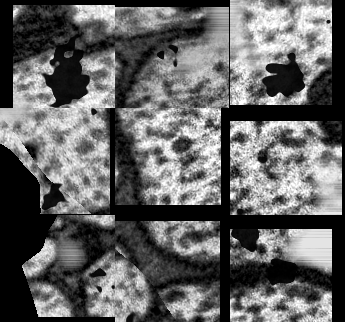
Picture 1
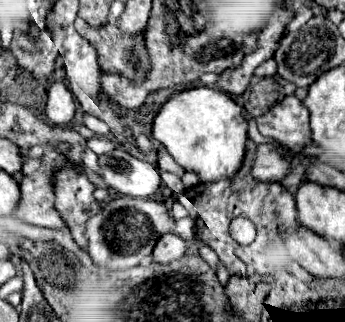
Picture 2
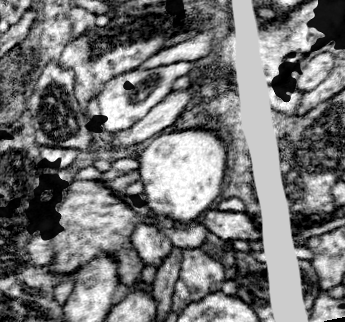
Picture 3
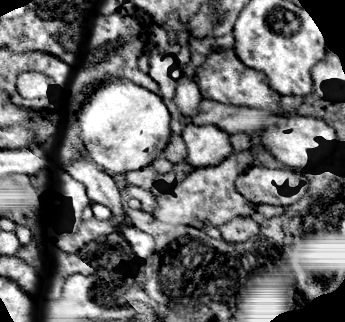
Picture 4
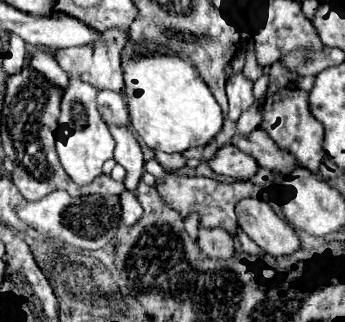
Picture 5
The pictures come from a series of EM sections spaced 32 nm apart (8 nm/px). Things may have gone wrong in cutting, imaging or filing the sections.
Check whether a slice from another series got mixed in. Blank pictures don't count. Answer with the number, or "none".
1

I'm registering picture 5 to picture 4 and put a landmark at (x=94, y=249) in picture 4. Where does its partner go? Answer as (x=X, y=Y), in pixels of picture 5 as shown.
(x=94, y=199)

